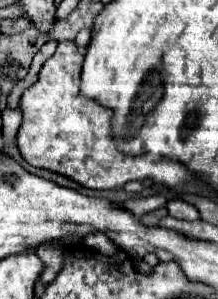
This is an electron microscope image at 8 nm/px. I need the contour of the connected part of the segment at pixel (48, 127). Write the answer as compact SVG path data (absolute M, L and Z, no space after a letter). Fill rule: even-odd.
M75 41L59 43L55 55L41 67L35 85L27 87L21 97L23 123L17 133L17 145L25 161L61 173L89 189L121 189L129 181L153 181L167 187L193 183L197 175L183 163L165 159L155 153L125 155L117 149L111 129L111 111L95 99L87 99L79 91L79 73L83 65L83 49Z

